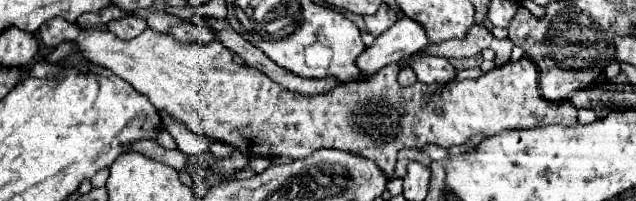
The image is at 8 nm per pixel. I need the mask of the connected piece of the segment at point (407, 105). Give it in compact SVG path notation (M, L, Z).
M62 17L50 19L40 27L40 39L56 47L62 41L76 43L78 51L96 65L102 65L128 81L136 91L146 95L158 111L168 113L176 121L186 123L194 133L200 137L210 137L216 141L230 143L238 149L238 137L248 141L246 153L258 157L274 157L286 155L290 159L304 159L316 149L342 149L364 155L376 161L386 175L392 175L396 165L396 153L404 147L422 147L426 143L434 143L440 147L462 147L472 135L492 137L501 131L512 129L530 129L539 125L576 125L578 123L578 109L570 103L550 103L544 99L540 90L540 75L538 67L528 59L522 57L516 63L506 63L484 73L478 79L468 81L450 81L440 87L440 83L424 85L414 83L410 87L402 87L398 83L398 63L382 67L374 73L368 81L350 81L334 87L326 95L306 97L296 91L288 91L268 79L268 75L256 71L248 65L238 65L232 61L228 49L222 47L220 41L212 41L208 45L182 45L174 41L172 35L160 35L152 29L146 29L138 37L130 41L122 41L110 31L104 29L80 29L74 23L68 23Z

